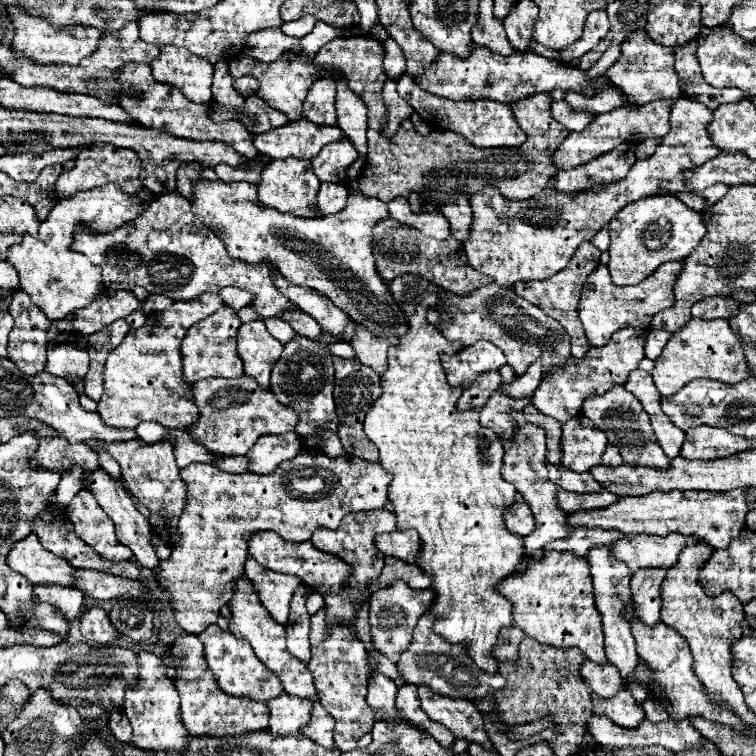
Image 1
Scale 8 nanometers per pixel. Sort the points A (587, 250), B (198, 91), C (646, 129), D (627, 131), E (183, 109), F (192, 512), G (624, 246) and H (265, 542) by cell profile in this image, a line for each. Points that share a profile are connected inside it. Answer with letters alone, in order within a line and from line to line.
A
B
C D
E
F
G
H

